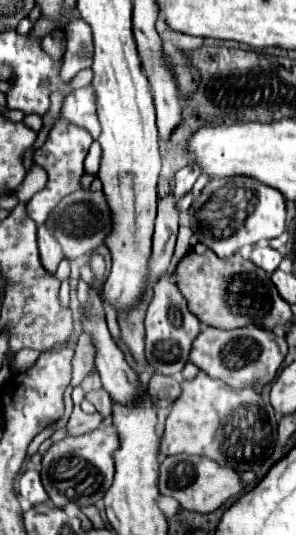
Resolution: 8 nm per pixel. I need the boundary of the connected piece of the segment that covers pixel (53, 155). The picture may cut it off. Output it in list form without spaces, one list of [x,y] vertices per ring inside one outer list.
[[[62,112],[56,114],[46,142],[36,150],[36,164],[48,172],[48,184],[44,186],[44,190],[34,194],[32,200],[28,202],[30,218],[34,218],[36,224],[42,224],[46,220],[46,212],[54,208],[66,194],[72,194],[74,190],[80,188],[80,178],[84,174],[84,158],[88,154],[90,144],[92,144],[92,136],[88,130],[68,122],[62,116]]]

